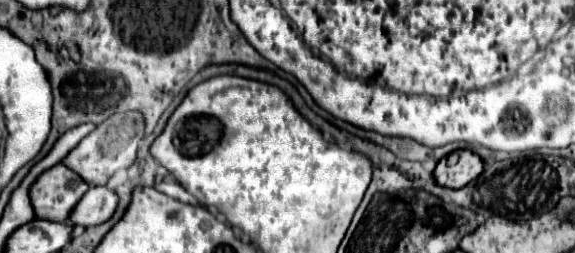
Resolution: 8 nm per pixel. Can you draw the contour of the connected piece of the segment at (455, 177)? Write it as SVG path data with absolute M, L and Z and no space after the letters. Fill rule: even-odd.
M458 150L458 162L456 164L448 164L448 158L442 158L434 170L434 180L440 186L448 186L448 188L462 188L466 186L470 180L474 180L476 176L482 174L484 170L484 162L480 160L478 154L474 154L472 150Z

